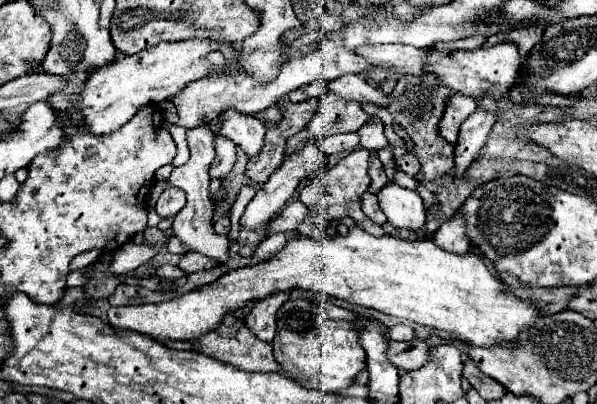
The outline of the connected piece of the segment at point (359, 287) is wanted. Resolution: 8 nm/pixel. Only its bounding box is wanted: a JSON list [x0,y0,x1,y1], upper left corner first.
[109,225,541,347]

